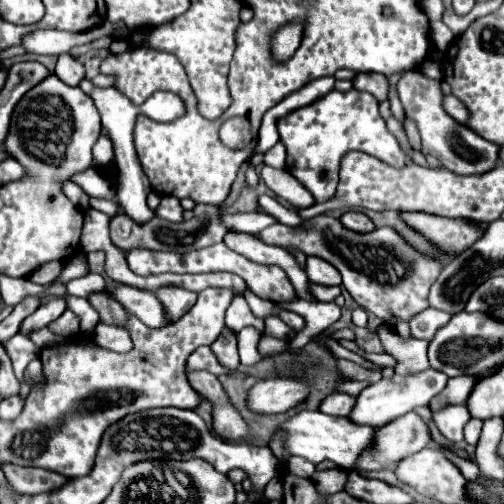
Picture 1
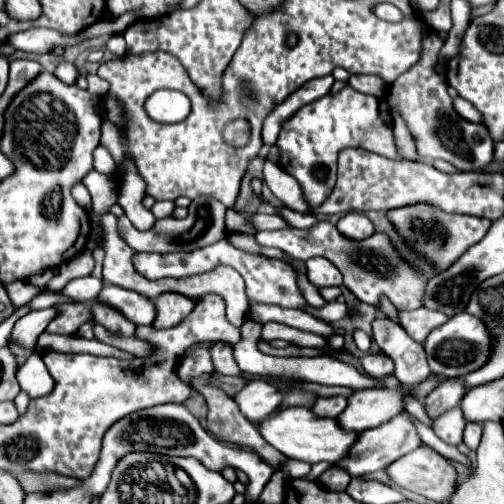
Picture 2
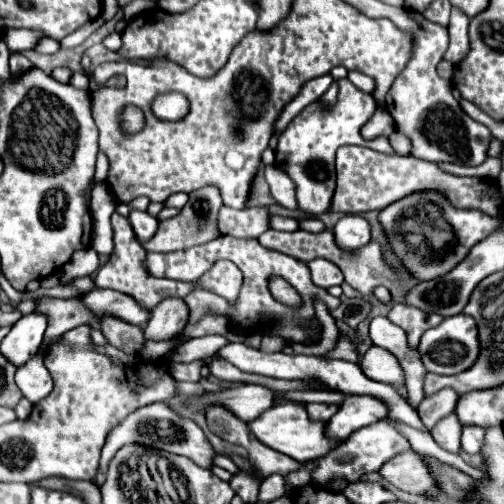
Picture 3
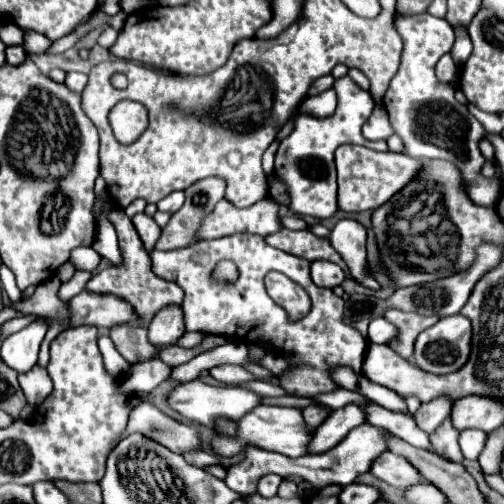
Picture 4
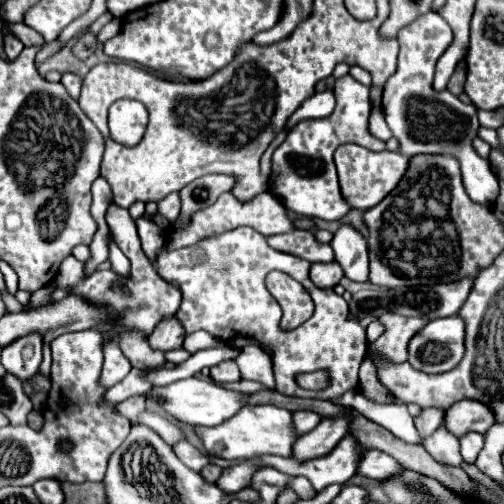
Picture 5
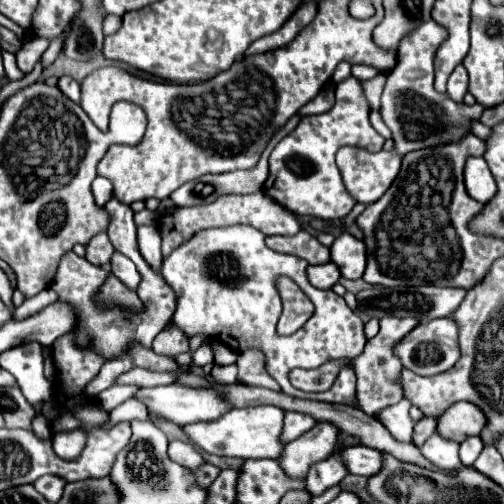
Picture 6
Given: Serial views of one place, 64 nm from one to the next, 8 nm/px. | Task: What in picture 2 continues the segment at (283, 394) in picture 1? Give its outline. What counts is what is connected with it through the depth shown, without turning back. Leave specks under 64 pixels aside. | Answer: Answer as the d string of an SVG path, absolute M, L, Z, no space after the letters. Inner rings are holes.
M250 380L240 392L234 394L234 402L250 422L260 422L276 412L280 400L280 388L266 380Z

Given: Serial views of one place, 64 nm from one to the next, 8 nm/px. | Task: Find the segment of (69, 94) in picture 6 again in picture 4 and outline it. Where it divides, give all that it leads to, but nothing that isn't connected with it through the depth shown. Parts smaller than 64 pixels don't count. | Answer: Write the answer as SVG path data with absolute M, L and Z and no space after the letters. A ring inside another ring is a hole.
M68 72L68 74L66 74L66 86L68 86L72 92L76 92L76 90L82 92L82 88L85 88L87 81L88 77L86 74L80 74L80 72Z

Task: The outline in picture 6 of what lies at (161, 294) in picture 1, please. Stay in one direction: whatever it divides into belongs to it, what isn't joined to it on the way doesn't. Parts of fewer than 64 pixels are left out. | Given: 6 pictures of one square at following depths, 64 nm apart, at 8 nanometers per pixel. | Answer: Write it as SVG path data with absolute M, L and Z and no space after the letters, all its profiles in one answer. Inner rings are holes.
M172 326L172 328L162 330L160 336L156 336L156 340L152 344L152 350L156 354L176 358L178 354L190 352L190 342L188 342L188 336L184 332L180 332L180 328Z

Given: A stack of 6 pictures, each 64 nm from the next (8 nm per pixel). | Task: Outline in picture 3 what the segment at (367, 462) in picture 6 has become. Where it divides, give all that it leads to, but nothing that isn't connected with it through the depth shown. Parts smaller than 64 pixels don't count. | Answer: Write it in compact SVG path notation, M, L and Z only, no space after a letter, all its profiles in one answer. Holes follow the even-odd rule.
M408 450L396 454L392 460L386 460L382 468L378 470L382 478L386 478L390 484L404 492L412 494L430 494L430 496L440 496L440 488L436 486L430 468L424 464L424 456Z

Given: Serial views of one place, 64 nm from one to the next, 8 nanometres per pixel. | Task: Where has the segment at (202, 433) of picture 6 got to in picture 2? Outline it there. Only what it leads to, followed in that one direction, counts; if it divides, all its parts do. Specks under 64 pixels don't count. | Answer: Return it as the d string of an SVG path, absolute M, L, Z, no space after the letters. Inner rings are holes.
M282 408L282 410L274 412L272 416L268 416L264 422L260 422L258 432L270 446L278 448L288 458L302 460L308 464L322 462L322 460L334 464L336 460L346 456L348 448L358 438L356 432L344 432L338 428L336 420L318 418L308 408Z

